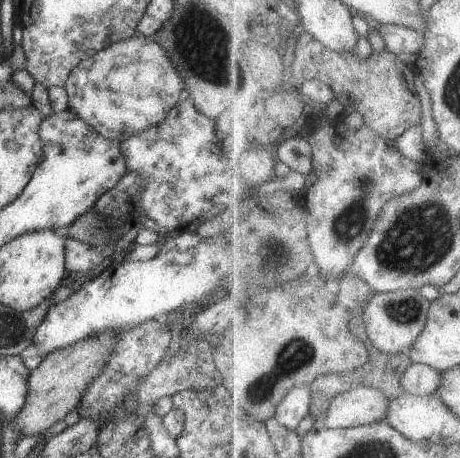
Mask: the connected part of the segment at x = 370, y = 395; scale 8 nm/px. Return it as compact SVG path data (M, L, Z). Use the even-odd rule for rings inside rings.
M354 388L333 401L323 426L348 429L376 424L380 420L388 421L391 400L382 390L376 388Z

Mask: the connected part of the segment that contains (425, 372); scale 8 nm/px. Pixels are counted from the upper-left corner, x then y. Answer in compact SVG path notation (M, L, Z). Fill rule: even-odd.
M414 363L406 372L404 380L405 392L415 396L427 396L438 393L443 385L444 376L440 370L423 363Z

